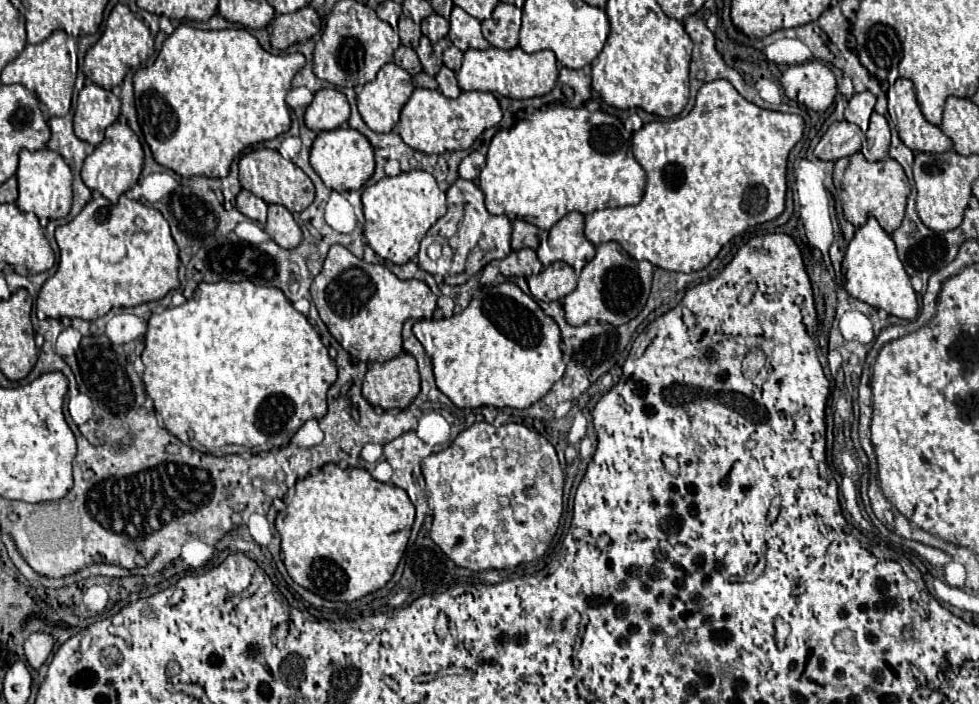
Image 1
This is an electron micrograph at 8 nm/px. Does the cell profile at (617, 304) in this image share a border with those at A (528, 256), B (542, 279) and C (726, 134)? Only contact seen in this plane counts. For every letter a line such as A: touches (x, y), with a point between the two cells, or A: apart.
A: apart
B: touches (574, 288)
C: touches (627, 252)

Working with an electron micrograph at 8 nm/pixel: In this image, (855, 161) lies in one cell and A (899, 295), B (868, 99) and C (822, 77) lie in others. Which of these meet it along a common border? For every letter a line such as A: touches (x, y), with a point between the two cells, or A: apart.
A: touches (878, 224)
B: apart
C: apart

